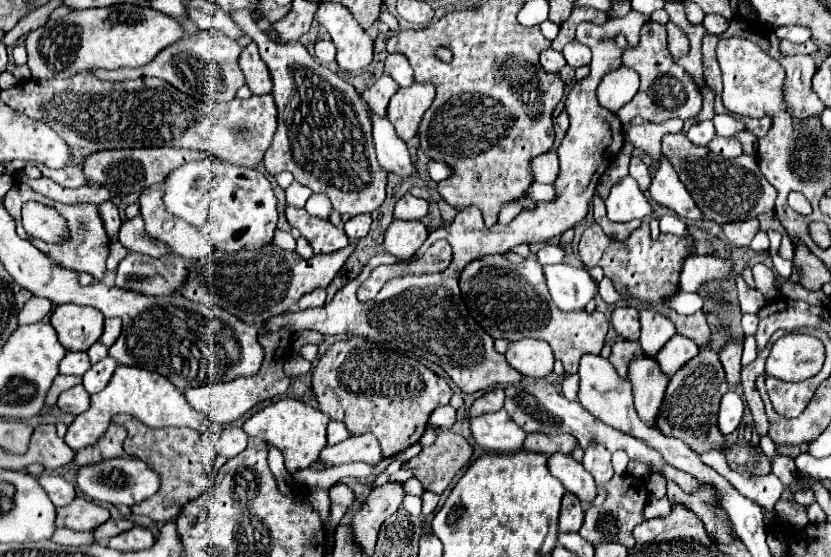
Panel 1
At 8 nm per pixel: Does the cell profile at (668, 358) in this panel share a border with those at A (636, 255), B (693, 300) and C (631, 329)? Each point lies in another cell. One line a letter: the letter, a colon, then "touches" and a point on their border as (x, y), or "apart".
A: touches (690, 338)
B: apart
C: apart

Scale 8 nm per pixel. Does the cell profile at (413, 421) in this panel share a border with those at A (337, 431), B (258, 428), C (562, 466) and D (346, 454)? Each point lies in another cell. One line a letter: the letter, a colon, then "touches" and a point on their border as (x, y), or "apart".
A: touches (343, 424)
B: touches (324, 413)
C: apart
D: touches (375, 438)

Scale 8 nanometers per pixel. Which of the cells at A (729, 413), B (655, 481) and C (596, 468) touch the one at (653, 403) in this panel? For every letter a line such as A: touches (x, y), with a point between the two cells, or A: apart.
A: apart
B: apart
C: apart

